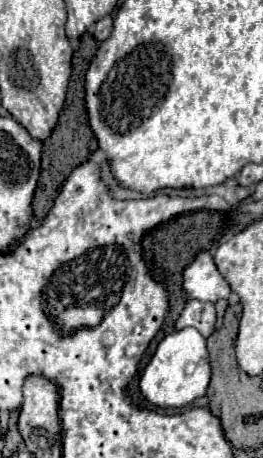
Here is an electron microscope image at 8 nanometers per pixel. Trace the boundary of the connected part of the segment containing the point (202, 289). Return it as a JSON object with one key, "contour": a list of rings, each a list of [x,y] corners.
{"contour":[[[200,251],[194,257],[194,261],[184,269],[182,277],[184,277],[182,287],[188,299],[216,303],[220,299],[228,299],[232,293],[228,281],[218,271],[214,255],[210,251]]]}

